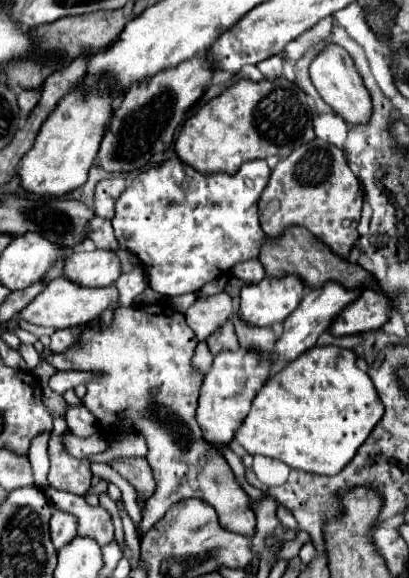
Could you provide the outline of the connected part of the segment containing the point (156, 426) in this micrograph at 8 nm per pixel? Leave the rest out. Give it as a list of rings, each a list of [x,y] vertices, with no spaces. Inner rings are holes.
[[[135,304],[129,308],[117,308],[113,314],[113,322],[109,326],[97,324],[97,326],[85,326],[79,334],[77,342],[73,342],[63,354],[56,354],[44,359],[55,370],[85,370],[97,374],[93,380],[87,382],[87,394],[83,398],[83,406],[95,416],[99,432],[106,437],[109,434],[111,441],[115,440],[125,420],[131,420],[131,428],[145,436],[149,452],[147,462],[153,470],[157,490],[155,494],[143,504],[141,510],[141,534],[147,534],[147,530],[163,518],[163,514],[179,500],[183,498],[201,498],[209,502],[217,514],[223,528],[251,536],[255,534],[255,512],[251,508],[249,496],[243,492],[243,488],[235,482],[235,474],[229,468],[223,454],[211,454],[211,446],[203,442],[203,432],[195,420],[197,400],[199,400],[199,388],[203,382],[203,376],[193,368],[191,358],[195,352],[195,332],[189,330],[185,316],[175,312],[169,304]]]

